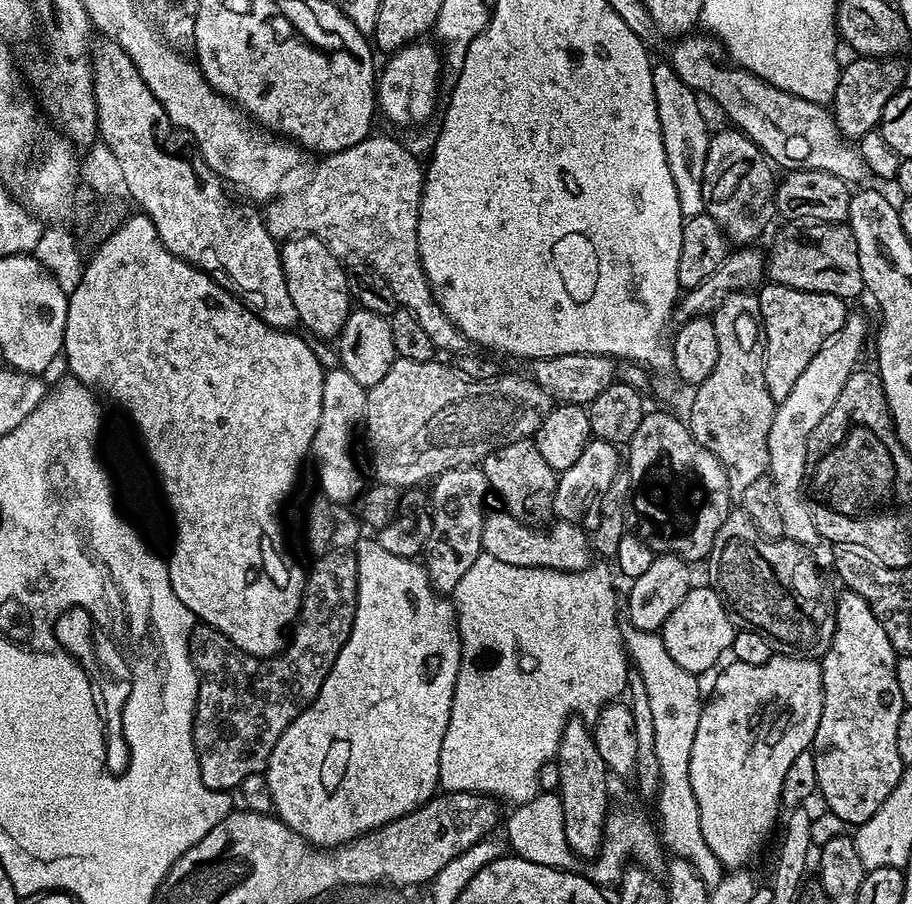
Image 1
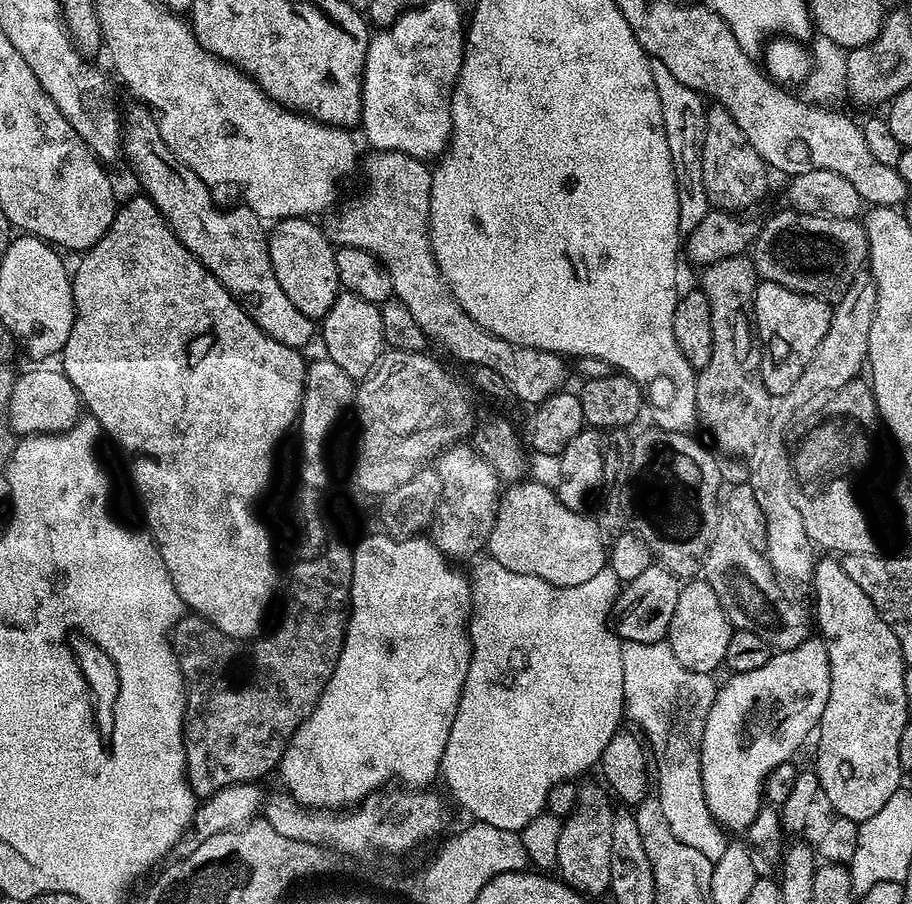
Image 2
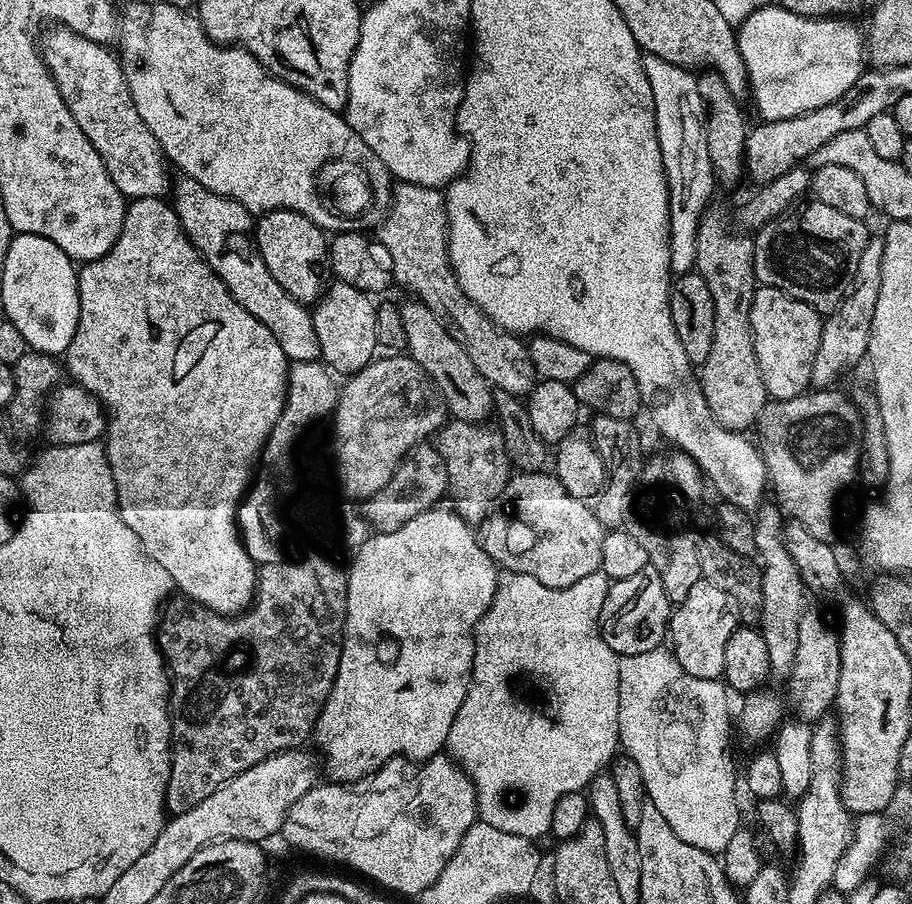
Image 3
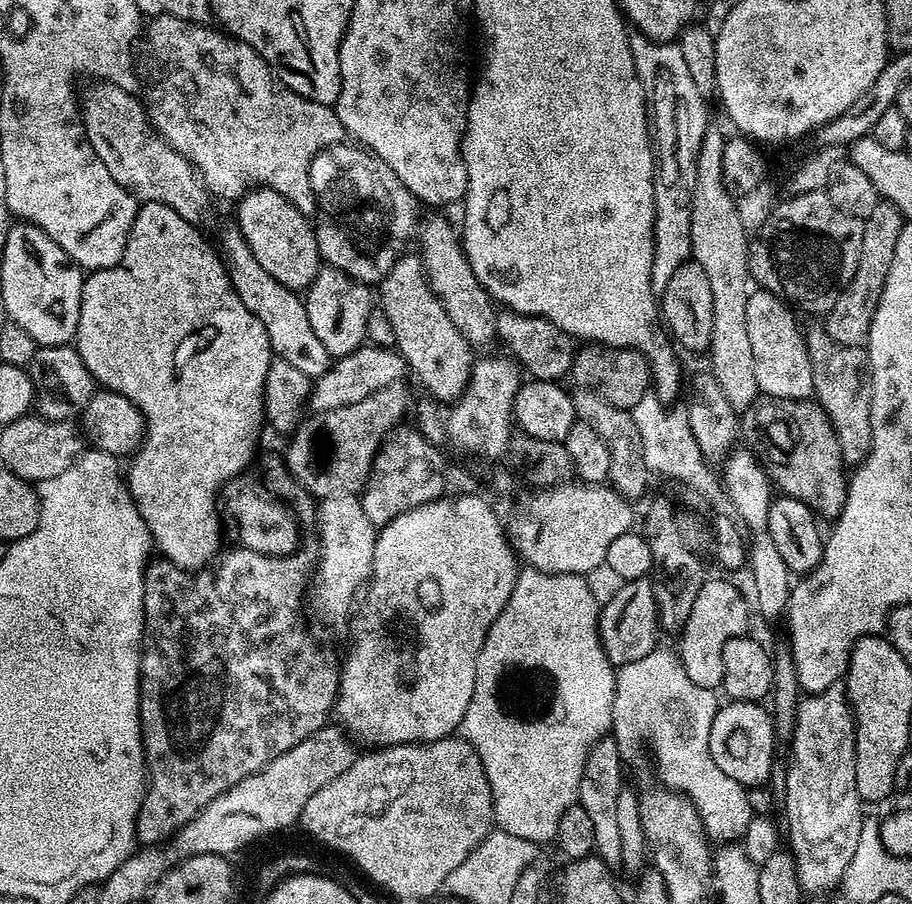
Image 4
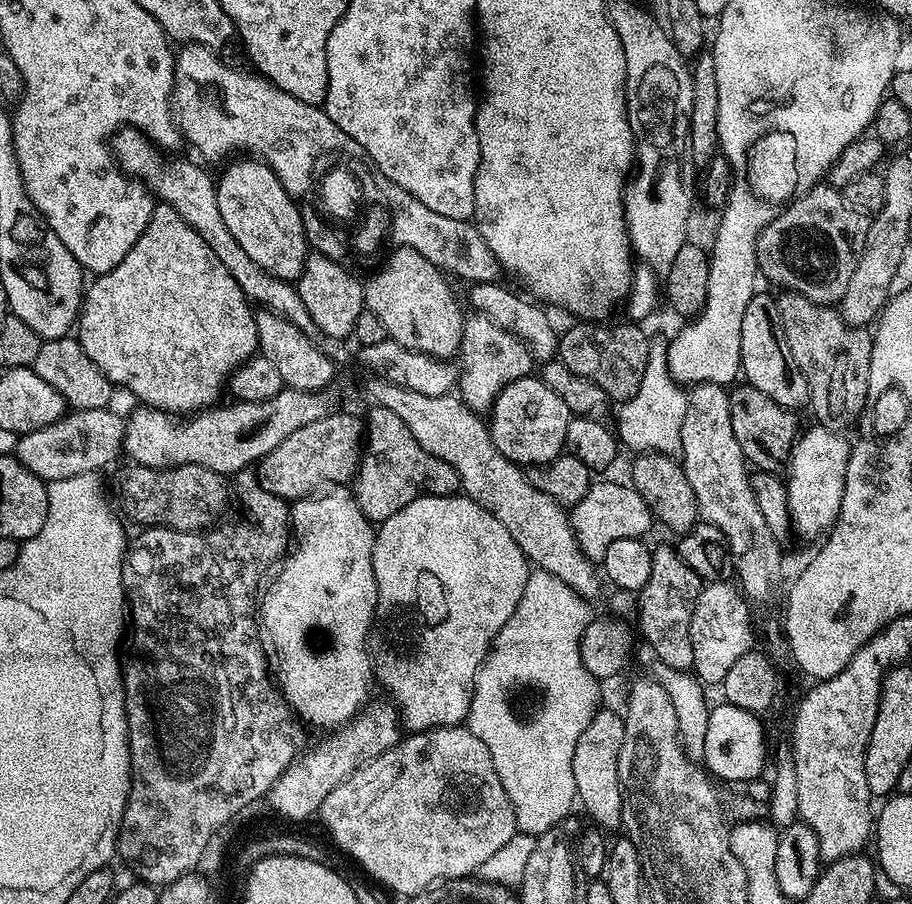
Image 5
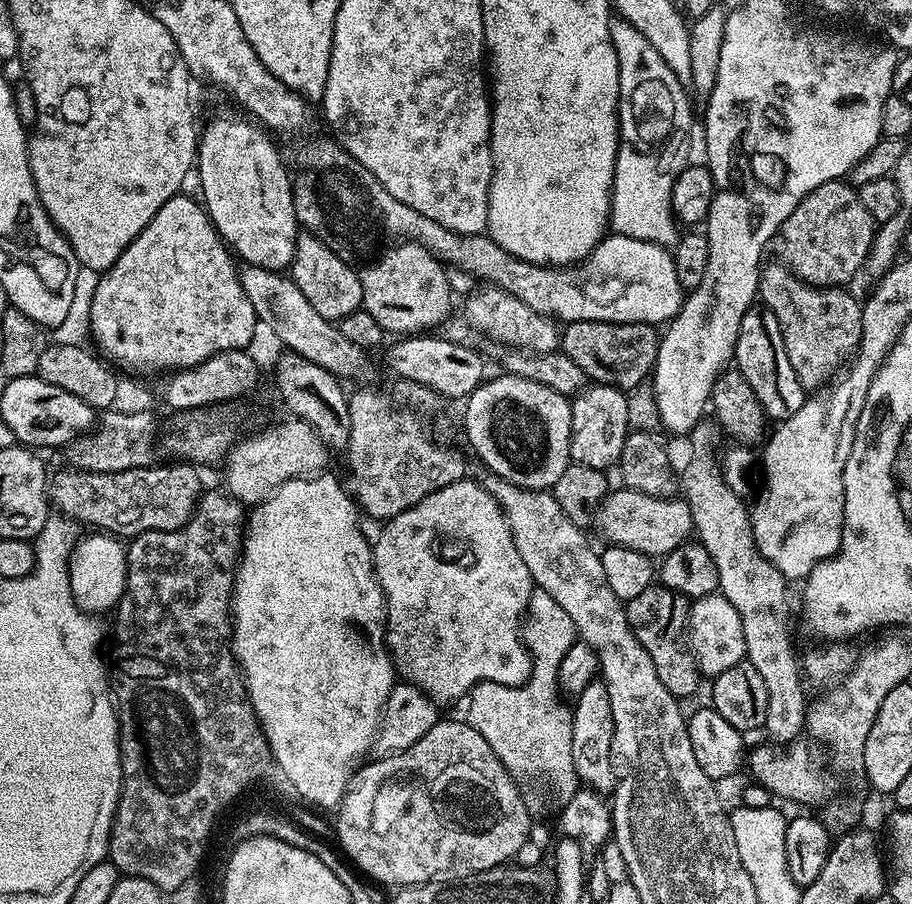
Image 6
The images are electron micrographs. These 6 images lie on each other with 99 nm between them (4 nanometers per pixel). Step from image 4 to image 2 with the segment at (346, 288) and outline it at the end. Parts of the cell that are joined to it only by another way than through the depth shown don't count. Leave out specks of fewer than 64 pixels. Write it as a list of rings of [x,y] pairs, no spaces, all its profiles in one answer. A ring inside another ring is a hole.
[[[341,291],[334,306],[330,306],[325,314],[318,328],[318,336],[319,339],[324,339],[327,359],[336,363],[341,370],[346,370],[346,374],[354,382],[369,376],[386,351],[379,307],[366,302],[366,298],[358,298],[358,294],[345,291]]]

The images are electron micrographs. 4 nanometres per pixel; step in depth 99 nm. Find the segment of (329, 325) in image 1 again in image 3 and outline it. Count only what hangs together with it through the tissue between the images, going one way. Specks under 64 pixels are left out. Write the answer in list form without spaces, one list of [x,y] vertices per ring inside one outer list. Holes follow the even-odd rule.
[[[269,212],[255,221],[254,231],[256,244],[262,254],[262,262],[270,274],[274,274],[274,282],[290,294],[299,304],[315,305],[324,294],[326,281],[330,276],[328,263],[329,237],[324,229],[319,228],[310,218],[297,212]]]

